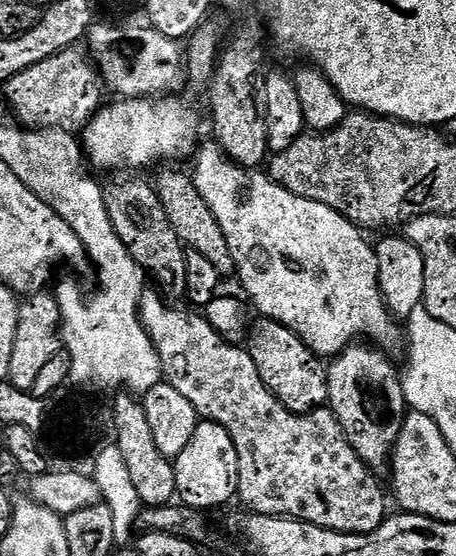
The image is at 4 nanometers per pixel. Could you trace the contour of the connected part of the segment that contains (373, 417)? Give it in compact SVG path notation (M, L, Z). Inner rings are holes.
M352 343L343 349L336 357L330 358L329 364L326 366L327 371L327 405L330 408L331 414L337 419L337 423L341 427L341 431L345 435L345 439L349 443L349 447L353 447L353 451L357 451L357 455L362 459L367 468L372 471L386 470L391 463L391 452L397 443L397 435L401 435L401 427L403 426L403 419L409 412L409 406L405 395L403 394L403 378L400 370L395 370L395 365L390 361L388 354L384 350L376 347L371 343Z

